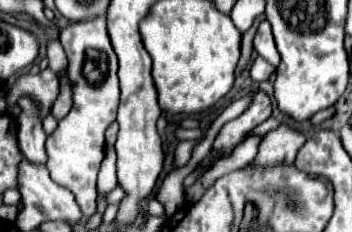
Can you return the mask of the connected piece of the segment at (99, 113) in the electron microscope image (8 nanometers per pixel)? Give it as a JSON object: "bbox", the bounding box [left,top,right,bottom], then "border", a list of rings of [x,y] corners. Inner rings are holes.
{"bbox":[46,16,118,216],"border":[[[98,16],[94,20],[84,20],[84,22],[76,22],[68,28],[64,28],[60,32],[60,44],[64,46],[64,52],[68,56],[68,76],[74,88],[74,106],[68,112],[68,116],[64,116],[62,120],[58,120],[56,130],[48,136],[46,140],[46,168],[50,170],[50,178],[68,188],[74,196],[76,202],[82,210],[84,216],[92,216],[96,212],[96,176],[100,170],[100,162],[102,162],[102,138],[106,128],[116,120],[116,110],[118,110],[118,60],[114,54],[114,48],[110,44],[110,36],[106,30],[106,16]]]}

